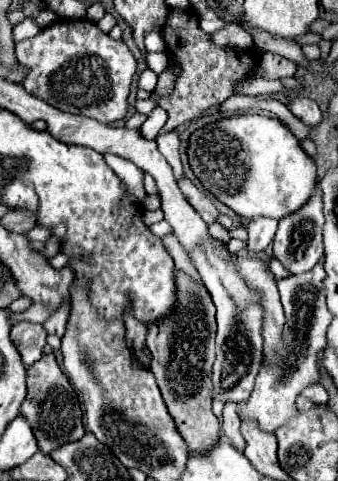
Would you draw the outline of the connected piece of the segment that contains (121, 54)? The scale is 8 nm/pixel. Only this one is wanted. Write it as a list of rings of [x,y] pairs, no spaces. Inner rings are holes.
[[[58,19],[32,39],[16,43],[16,57],[26,67],[22,87],[52,107],[92,117],[100,123],[124,119],[128,113],[130,83],[136,59],[122,41],[110,39],[92,21]]]

